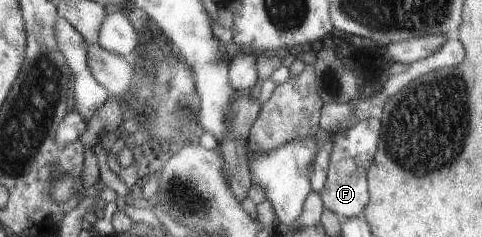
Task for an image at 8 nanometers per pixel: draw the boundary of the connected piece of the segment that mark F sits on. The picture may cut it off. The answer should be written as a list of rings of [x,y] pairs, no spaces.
[[[372,116],[354,123],[339,137],[333,140],[326,168],[324,186],[319,195],[322,206],[336,216],[350,218],[361,213],[369,196],[366,184],[366,174],[380,138],[380,120]]]

